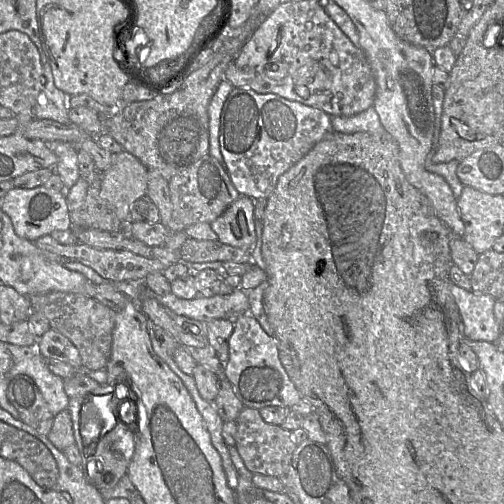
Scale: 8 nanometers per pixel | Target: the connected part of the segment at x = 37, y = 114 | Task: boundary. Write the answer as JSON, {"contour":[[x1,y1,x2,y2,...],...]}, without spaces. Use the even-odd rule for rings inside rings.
{"contour":[[49,63,43,64,46,82,32,110,34,119,51,119,59,123,71,123,68,117,68,95,55,86]]}

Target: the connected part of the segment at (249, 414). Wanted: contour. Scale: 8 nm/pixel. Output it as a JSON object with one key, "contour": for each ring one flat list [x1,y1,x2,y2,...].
{"contour":[[244,407,235,423,237,425,235,448,246,468,253,474,284,477,297,447,292,439,291,431,284,430,279,425,266,423,255,408]]}

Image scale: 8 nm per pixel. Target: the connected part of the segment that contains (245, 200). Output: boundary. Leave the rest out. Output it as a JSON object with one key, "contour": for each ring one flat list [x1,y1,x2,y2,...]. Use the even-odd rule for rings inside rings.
{"contour":[[240,196,210,223,218,241,252,254,256,243,254,205,250,197]]}

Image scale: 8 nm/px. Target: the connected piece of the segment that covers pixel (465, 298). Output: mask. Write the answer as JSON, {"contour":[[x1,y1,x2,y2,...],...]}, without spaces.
{"contour":[[454,284,450,291,459,309,462,336,474,341,495,342,500,336,500,326,494,315,496,299]]}

